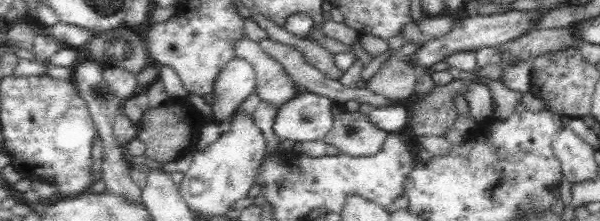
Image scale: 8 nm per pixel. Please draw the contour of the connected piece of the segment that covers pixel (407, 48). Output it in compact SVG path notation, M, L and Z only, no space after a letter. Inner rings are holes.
M407 42L400 50L391 52L388 59L368 80L368 90L390 100L404 100L412 96L420 73L411 66L408 58L416 50L418 45Z

